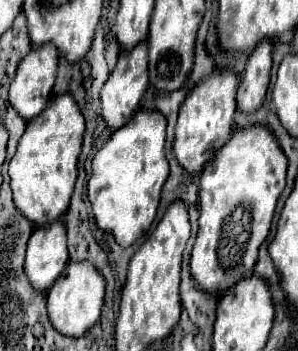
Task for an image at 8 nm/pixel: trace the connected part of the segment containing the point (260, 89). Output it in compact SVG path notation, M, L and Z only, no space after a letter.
M262 39L250 53L240 87L238 87L238 109L244 113L256 111L268 91L272 67L272 41Z

